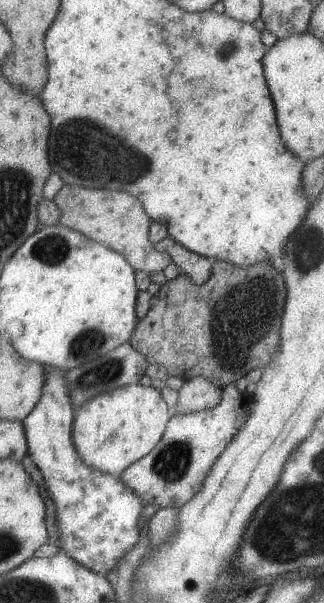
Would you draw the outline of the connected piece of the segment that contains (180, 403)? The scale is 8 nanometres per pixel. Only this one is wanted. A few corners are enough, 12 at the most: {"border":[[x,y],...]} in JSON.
{"border":[[203,378],[185,380],[170,416],[213,408],[220,390]]}

